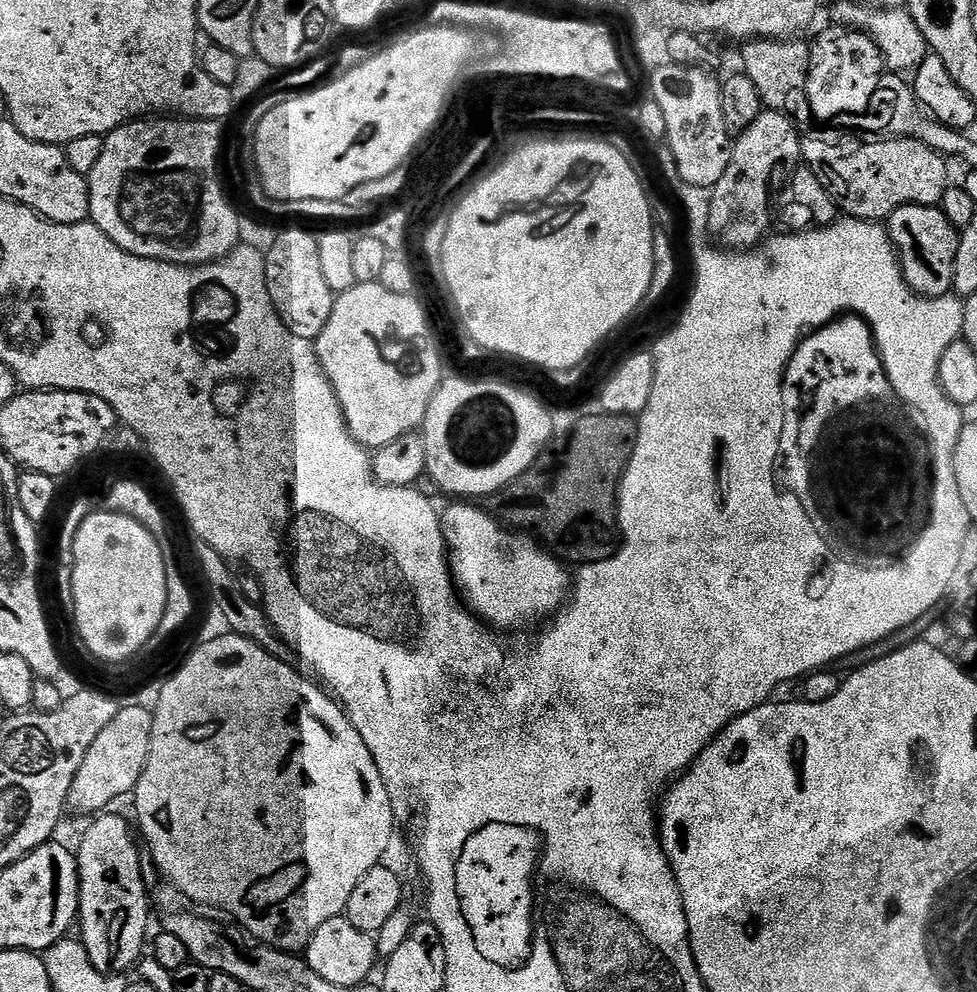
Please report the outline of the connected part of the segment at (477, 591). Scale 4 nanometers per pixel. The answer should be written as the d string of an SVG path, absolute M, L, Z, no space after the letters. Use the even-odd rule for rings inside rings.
M472 502L453 504L456 504L453 508L443 509L442 512L444 543L448 546L448 566L452 569L455 587L462 593L467 607L483 623L496 630L524 628L543 616L551 617L565 603L570 592L570 572L568 576L564 569L567 567L545 549L544 553L531 535L509 530L499 520L488 515L483 507L475 508Z

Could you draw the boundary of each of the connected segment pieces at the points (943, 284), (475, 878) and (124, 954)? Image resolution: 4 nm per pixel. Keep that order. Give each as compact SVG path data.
M907 204L886 221L888 236L896 247L900 272L904 281L918 296L947 296L953 291L954 262L958 258L960 232L946 218L939 206L930 204Z
M488 820L480 828L472 828L456 852L456 904L460 904L460 920L472 936L476 956L488 968L504 968L504 972L524 972L536 956L536 916L540 916L540 880L544 880L544 860L548 860L548 832L532 828L532 824L512 824L512 820Z
M100 814L95 817L96 820L84 832L84 837L80 840L80 849L75 849L74 855L76 858L76 869L80 871L80 914L78 917L78 933L79 939L84 945L86 954L90 954L90 962L94 962L94 966L102 974L107 976L118 976L121 974L128 974L128 971L135 966L140 960L140 955L145 955L146 941L149 939L150 931L148 932L148 888L144 875L142 874L142 857L140 852L136 849L137 837L134 835L134 828L127 824L120 816L108 816L109 814Z

